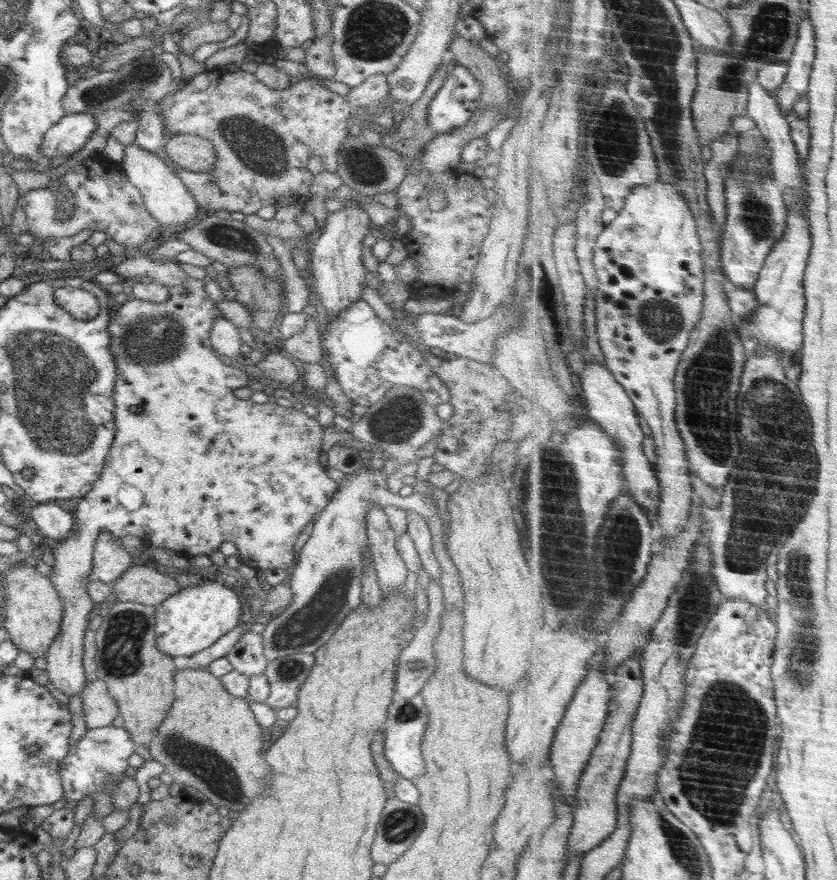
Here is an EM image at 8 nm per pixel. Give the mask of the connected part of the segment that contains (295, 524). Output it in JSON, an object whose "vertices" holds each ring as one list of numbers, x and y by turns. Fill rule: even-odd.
{"vertices":[[190,277,181,285,171,286,169,288,169,297,164,302,153,303,145,300,129,297,124,304,114,305,110,313,110,322,108,332,110,333,110,352,114,357,116,365,116,382,114,386,114,418,116,433,112,441,112,448,104,460,104,468,94,482,94,486,79,501,79,505,74,513,75,526,72,534,66,539,52,543,51,552,54,555,55,562,49,574,49,579,53,582,56,592,62,598,63,617,61,620,59,633,56,635,52,644,48,647,45,654,46,672,48,678,54,686,62,691,66,696,79,695,85,687,86,676,83,669,82,656,84,656,84,632,89,624,88,618,92,612,94,603,87,593,87,580,91,574,93,565,93,548,102,531,107,530,116,540,122,540,125,536,135,536,140,538,144,545,160,547,161,549,170,549,175,553,191,558,192,556,209,555,218,550,222,542,234,542,237,546,237,556,246,566,250,566,258,571,266,569,283,568,290,570,296,561,294,544,298,540,304,528,309,522,315,520,316,516,329,503,338,489,339,481,332,479,327,472,327,468,320,466,319,458,323,442,324,428,315,418,307,416,299,406,282,407,278,404,256,404,252,400,240,400,234,396,234,390,249,386,250,376,244,371,232,367,228,361,219,357,211,348,210,331,213,327,213,320,221,316,222,311,218,305,206,294,204,282],[130,406,142,407,142,412,132,414],[149,410,156,411,156,418,148,418,146,414],[130,494,142,494,134,496,136,500,130,502]]}

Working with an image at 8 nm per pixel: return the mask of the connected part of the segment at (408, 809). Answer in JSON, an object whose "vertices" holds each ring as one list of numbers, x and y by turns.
{"vertices":[[396,796,387,798,372,844,372,860,378,864,392,864,410,848,410,842,414,842,422,826,424,816,418,806,406,804]]}

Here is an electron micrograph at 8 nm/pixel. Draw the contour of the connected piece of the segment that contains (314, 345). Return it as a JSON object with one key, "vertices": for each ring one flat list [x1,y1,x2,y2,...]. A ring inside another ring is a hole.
{"vertices":[[309,316,304,328,293,337,283,339,284,353,304,363,318,363,324,360,318,321]]}

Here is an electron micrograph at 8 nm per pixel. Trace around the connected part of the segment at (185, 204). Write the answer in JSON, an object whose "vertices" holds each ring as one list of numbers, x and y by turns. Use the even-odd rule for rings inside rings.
{"vertices":[[135,142,124,147,124,154,120,165,128,180,142,194,148,212,159,224,169,227,177,226,182,230,190,220,194,220,203,213,202,208,199,207,171,165,162,161,158,154,151,153]]}

